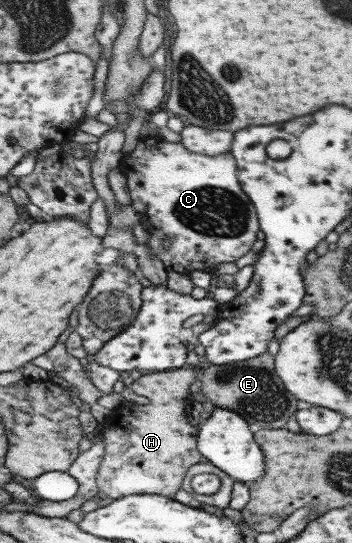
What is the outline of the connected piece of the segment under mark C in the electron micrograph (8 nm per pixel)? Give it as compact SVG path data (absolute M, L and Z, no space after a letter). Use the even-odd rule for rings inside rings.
M146 136L139 139L136 143L135 150L128 153L123 153L123 157L116 166L116 170L122 172L126 177L127 191L130 199L130 206L139 214L140 223L145 226L150 237L146 244L149 251L165 266L166 270L174 270L180 274L187 274L190 271L212 271L217 264L222 262L234 262L243 254L251 250L252 244L256 242L259 236L259 224L255 215L255 208L249 201L249 198L244 194L244 191L239 187L237 179L237 168L233 156L230 152L217 154L214 156L206 156L203 154L188 152L180 143L166 142L159 136Z

